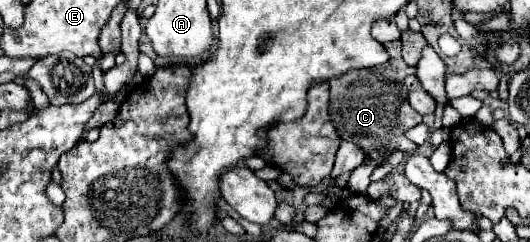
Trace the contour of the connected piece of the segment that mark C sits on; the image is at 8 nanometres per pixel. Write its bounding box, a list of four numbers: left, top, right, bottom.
[330,40,422,164]

